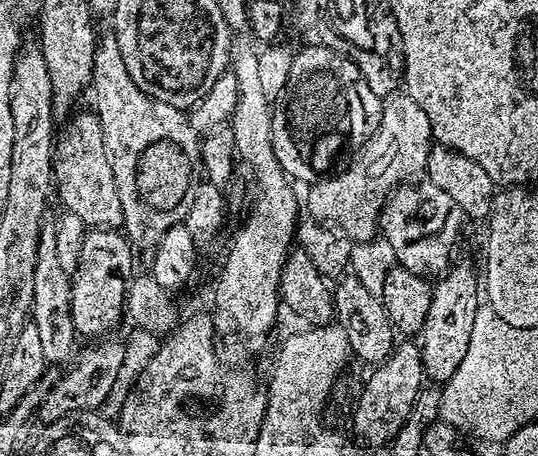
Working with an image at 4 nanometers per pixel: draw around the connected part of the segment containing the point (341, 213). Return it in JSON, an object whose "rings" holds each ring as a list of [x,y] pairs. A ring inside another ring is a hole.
{"rings":[[[398,94],[387,99],[378,131],[361,145],[358,161],[339,176],[330,174],[311,183],[310,197],[304,200],[305,211],[307,208],[310,211],[307,213],[319,222],[329,222],[351,242],[375,239],[387,197],[403,182],[413,181],[417,172],[425,173],[431,147],[428,114],[424,114],[424,110],[420,110],[408,95]]]}

